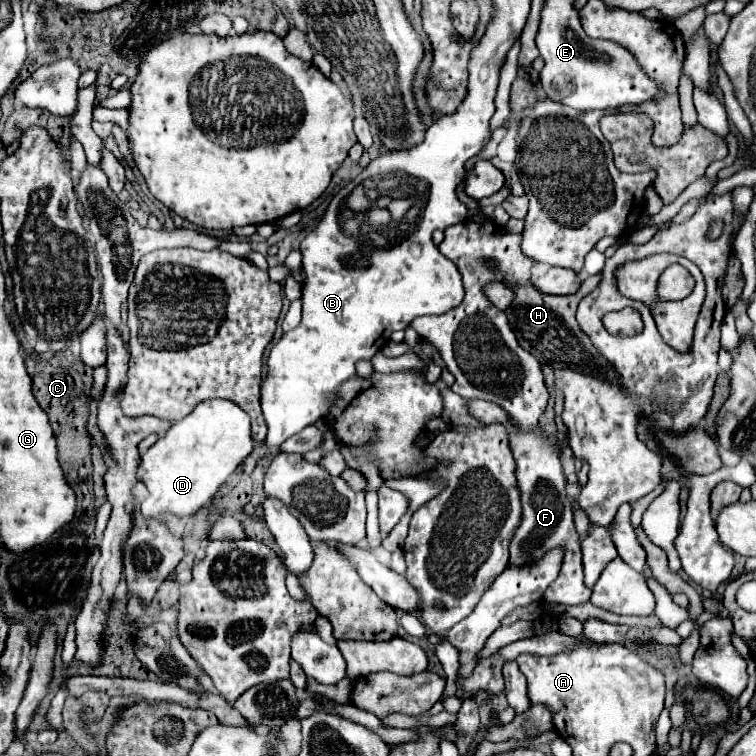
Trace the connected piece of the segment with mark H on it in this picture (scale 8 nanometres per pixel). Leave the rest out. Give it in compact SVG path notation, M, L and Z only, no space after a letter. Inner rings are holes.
M601 274L585 278L583 286L575 294L567 294L567 296L541 294L531 284L513 288L517 298L507 310L507 318L509 318L509 326L517 334L517 340L523 342L523 348L529 350L543 366L551 366L555 370L571 368L571 370L579 370L595 378L617 382L619 380L617 370L607 362L607 358L603 358L603 354L599 354L599 350L595 350L595 346L591 344L587 334L583 334L583 330L579 328L575 320L577 304L587 292L595 290L595 286L599 284L599 278Z

